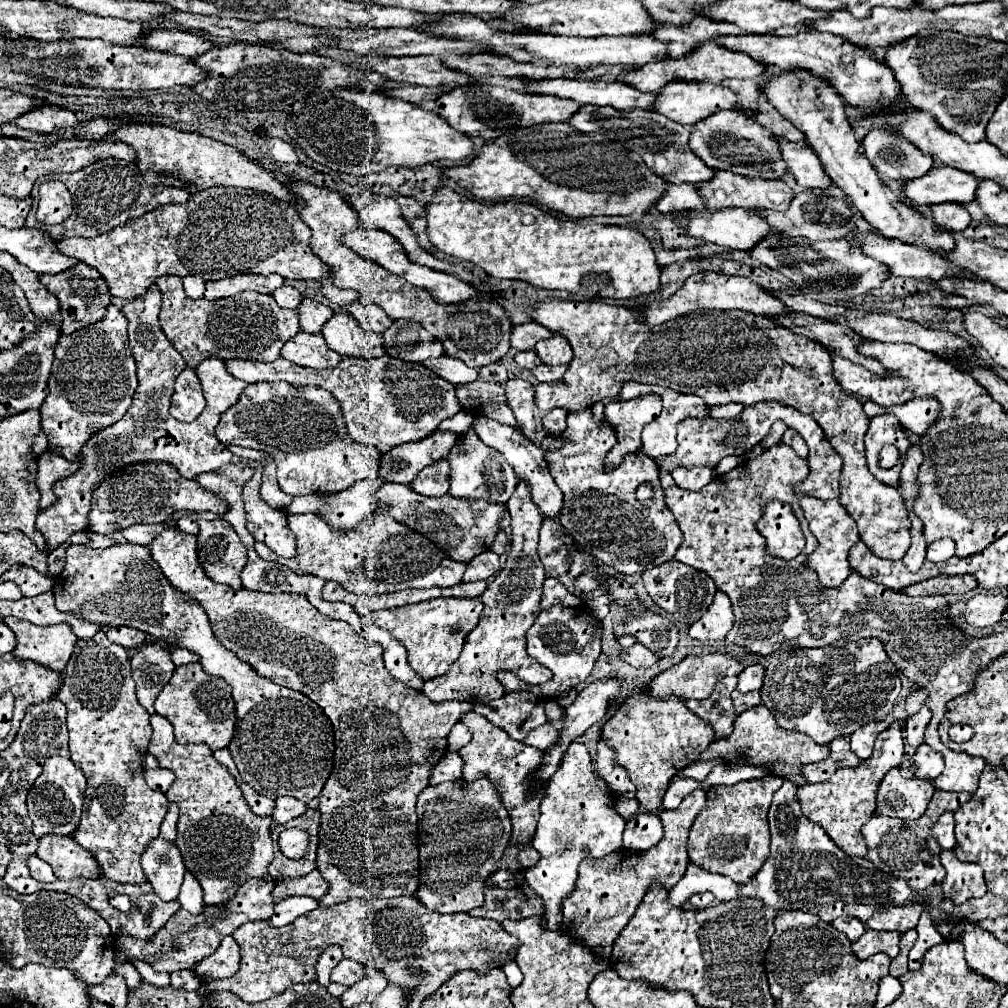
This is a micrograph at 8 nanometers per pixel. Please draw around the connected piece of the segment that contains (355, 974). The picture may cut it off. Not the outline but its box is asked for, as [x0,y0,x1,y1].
[330,958,364,986]

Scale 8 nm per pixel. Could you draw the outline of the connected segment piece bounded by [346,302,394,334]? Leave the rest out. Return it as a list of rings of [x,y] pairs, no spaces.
[[[354,302],[354,304],[348,304],[346,310],[360,322],[362,328],[366,330],[372,330],[376,334],[384,334],[390,326],[392,326],[392,318],[386,316],[386,312],[374,304],[360,304],[360,302]]]

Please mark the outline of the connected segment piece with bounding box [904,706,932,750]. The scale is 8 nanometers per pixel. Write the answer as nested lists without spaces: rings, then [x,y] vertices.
[[[922,706],[912,718],[906,720],[904,724],[904,736],[906,736],[906,742],[912,750],[916,750],[922,742],[924,742],[924,728],[928,726],[932,714],[926,706]]]

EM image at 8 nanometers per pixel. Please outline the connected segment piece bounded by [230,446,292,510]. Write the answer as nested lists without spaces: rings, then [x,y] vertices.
[[[230,446],[230,450],[236,454],[236,456],[246,456],[250,460],[256,460],[260,464],[264,464],[264,474],[262,474],[262,484],[260,484],[260,496],[262,500],[270,506],[270,508],[276,508],[276,510],[284,510],[286,506],[290,506],[292,498],[280,490],[278,482],[276,482],[276,466],[274,466],[274,460],[266,454],[266,452],[260,452],[260,450],[248,450],[248,448],[240,448],[240,446]]]

